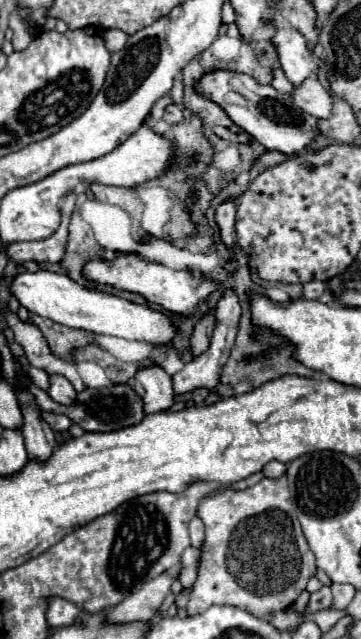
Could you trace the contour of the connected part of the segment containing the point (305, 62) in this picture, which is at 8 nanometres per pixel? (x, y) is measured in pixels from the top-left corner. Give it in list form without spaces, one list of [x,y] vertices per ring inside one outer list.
[[[274,29],[270,41],[276,47],[280,67],[290,83],[300,85],[312,71],[316,71],[318,61],[312,51],[308,51],[304,37],[296,29]]]

